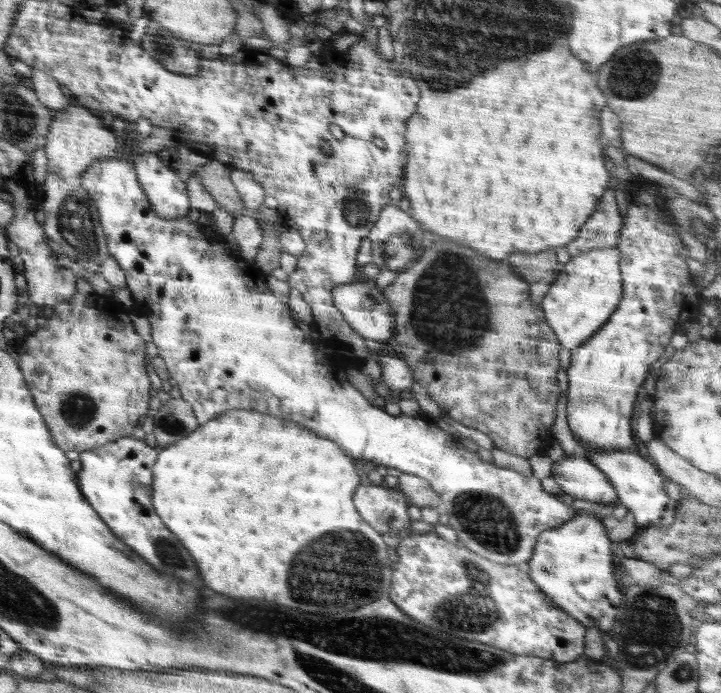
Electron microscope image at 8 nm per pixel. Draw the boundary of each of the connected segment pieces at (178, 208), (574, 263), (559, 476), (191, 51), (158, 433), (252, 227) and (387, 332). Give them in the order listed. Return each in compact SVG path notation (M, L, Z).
M131 152L130 159L136 162L136 177L140 188L158 215L176 219L190 211L187 183L184 183L174 168L164 165L157 152Z
M617 247L610 249L590 249L586 253L571 257L570 261L560 266L550 290L548 290L548 294L544 296L539 306L542 307L546 323L554 331L561 348L568 348L572 351L576 347L579 347L608 321L608 317L618 307L618 303L622 299L623 287L620 270L621 256L622 254L620 254L620 250Z
M568 455L552 466L551 477L564 493L574 499L611 504L618 494L610 480L586 456Z
M149 18L149 26L142 37L141 47L164 69L184 76L196 76L201 72L201 56L193 47L172 34L164 26Z
M183 399L162 402L154 420L153 433L158 448L166 447L185 438L200 425L193 409Z
M249 216L234 217L231 233L239 245L240 258L246 261L249 268L252 268L264 233L264 230L259 226L258 219Z
M358 281L336 286L332 288L332 303L344 315L344 319L354 329L354 332L365 339L391 343L396 321L394 321L392 305L388 303L388 299L384 297L383 289L376 282L375 284L362 284Z

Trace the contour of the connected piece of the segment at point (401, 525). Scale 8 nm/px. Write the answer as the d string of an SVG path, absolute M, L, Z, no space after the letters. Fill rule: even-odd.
M360 484L354 492L358 514L381 535L408 536L412 519L408 515L410 500L396 487Z

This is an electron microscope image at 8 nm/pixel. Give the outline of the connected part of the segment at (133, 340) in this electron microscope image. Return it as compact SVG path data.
M96 292L92 296L76 295L74 299L60 303L53 312L53 319L40 330L34 333L21 332L20 337L11 344L11 348L16 361L19 361L19 367L23 369L27 383L30 385L32 396L38 403L39 412L46 418L50 425L52 436L55 437L57 445L60 448L76 450L78 453L92 450L98 447L104 447L108 443L114 443L116 440L132 436L136 427L139 427L142 420L147 416L150 402L150 378L146 371L145 363L145 341L136 333L132 320L130 319L131 311L117 303L114 298L107 295L98 295Z

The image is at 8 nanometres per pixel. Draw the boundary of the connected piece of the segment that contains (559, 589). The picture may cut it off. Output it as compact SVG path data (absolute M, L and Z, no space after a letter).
M588 511L575 512L572 519L541 532L532 558L523 566L540 592L550 597L556 607L586 628L596 625L604 636L611 635L614 622L624 607L624 595L618 589L614 574L617 560L610 550L612 542L606 526L605 519Z

